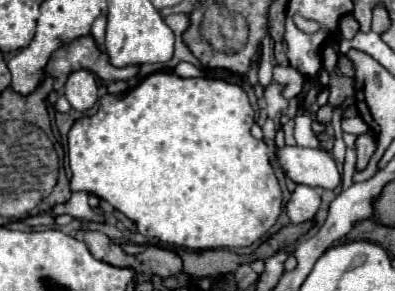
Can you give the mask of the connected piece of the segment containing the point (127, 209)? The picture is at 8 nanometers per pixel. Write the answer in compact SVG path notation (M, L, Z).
M159 71L143 78L133 90L129 90L123 98L117 98L113 94L105 94L101 98L101 106L93 116L85 116L73 122L67 140L69 140L69 168L71 168L71 190L73 192L91 192L103 200L107 200L113 208L123 212L129 220L135 222L137 232L147 238L157 238L163 244L175 244L185 246L191 250L209 250L209 248L241 248L251 246L255 240L259 240L263 234L269 232L269 228L277 222L283 206L281 188L275 178L275 172L269 162L267 144L263 140L257 140L251 136L251 126L255 112L247 100L247 94L241 86L225 80L213 80L213 78L181 78L173 71Z

